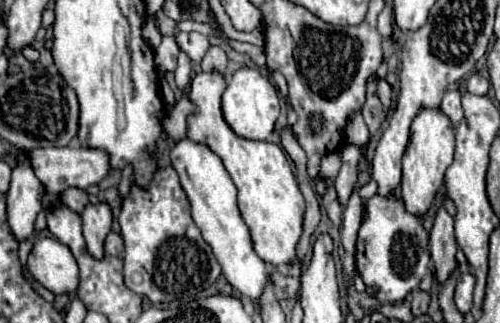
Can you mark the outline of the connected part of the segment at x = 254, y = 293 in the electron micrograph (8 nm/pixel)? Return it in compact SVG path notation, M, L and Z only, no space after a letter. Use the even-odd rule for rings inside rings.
M185 138L177 142L175 148L171 150L171 164L179 174L181 186L191 202L193 220L199 226L203 240L211 246L215 258L219 260L225 280L239 294L259 304L259 298L267 284L267 266L265 262L261 262L261 258L257 258L253 250L249 228L245 226L237 210L237 188L233 186L229 174L225 174L221 158L217 158L211 150L205 150L205 146L197 146L195 142L189 142L189 138Z

